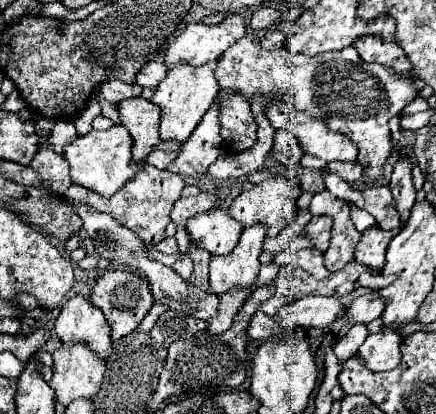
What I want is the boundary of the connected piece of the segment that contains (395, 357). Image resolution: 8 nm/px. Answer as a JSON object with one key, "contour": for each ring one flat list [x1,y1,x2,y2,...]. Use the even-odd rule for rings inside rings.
{"contour":[[394,331,374,333,374,335,368,335,366,341,360,345,358,357,372,371,392,370,400,363,398,345,400,345,400,335]]}

